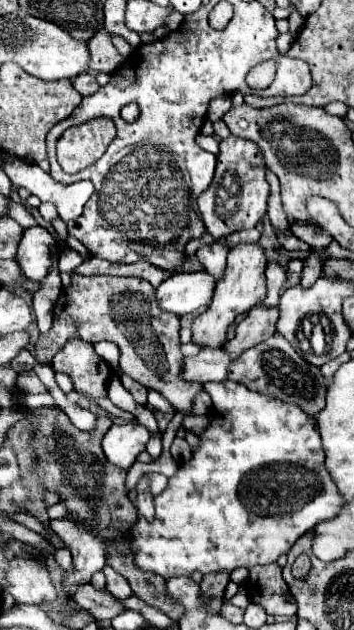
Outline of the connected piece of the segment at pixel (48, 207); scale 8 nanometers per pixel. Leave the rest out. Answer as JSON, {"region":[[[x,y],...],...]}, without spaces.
{"region":[[[41,203],[37,211],[39,211],[39,215],[41,215],[41,219],[45,221],[45,227],[49,227],[49,229],[51,229],[51,225],[53,225],[53,221],[55,221],[55,219],[59,217],[59,215],[57,215],[57,211],[55,211],[55,207],[53,207],[51,203]]]}

